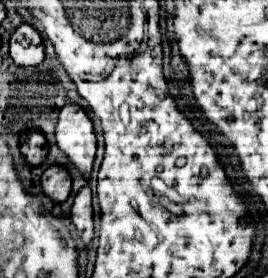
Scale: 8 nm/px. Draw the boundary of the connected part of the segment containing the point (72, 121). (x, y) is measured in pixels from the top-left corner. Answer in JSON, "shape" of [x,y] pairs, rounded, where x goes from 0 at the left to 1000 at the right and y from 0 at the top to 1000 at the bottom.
{"shape":[[[250,367],[220,403],[205,489],[220,532],[257,561],[257,576],[332,633],[362,540],[362,496],[332,410],[295,374]]]}

